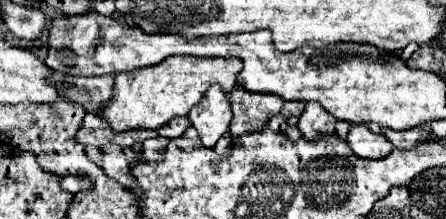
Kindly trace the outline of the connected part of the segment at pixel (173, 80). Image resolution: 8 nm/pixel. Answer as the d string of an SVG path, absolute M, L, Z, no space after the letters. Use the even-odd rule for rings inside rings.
M169 56L169 60L153 68L139 68L137 72L121 72L115 76L115 92L111 104L101 110L113 132L133 128L157 130L177 116L187 116L189 110L201 100L209 86L219 84L225 94L237 86L237 74L243 62L237 58L195 58L195 56Z

